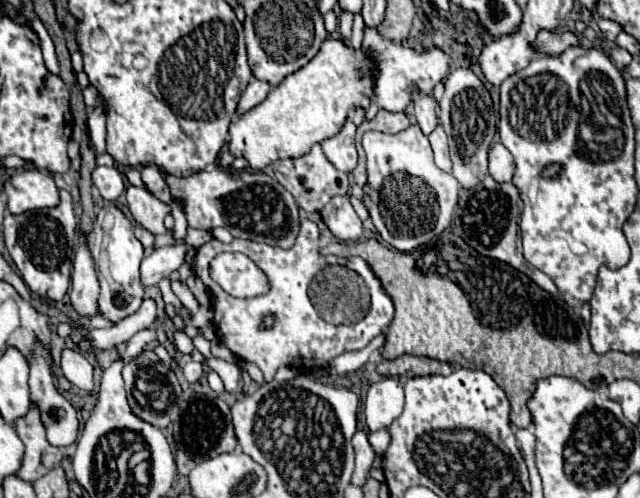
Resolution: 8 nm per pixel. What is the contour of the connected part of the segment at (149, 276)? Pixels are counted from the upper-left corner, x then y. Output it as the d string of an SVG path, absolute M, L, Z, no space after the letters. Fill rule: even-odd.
M188 243L168 245L168 247L154 249L154 253L150 257L144 257L142 259L142 265L140 265L142 285L144 287L158 285L160 279L164 279L172 271L176 271L184 263L184 255L186 255L188 249L190 249Z

